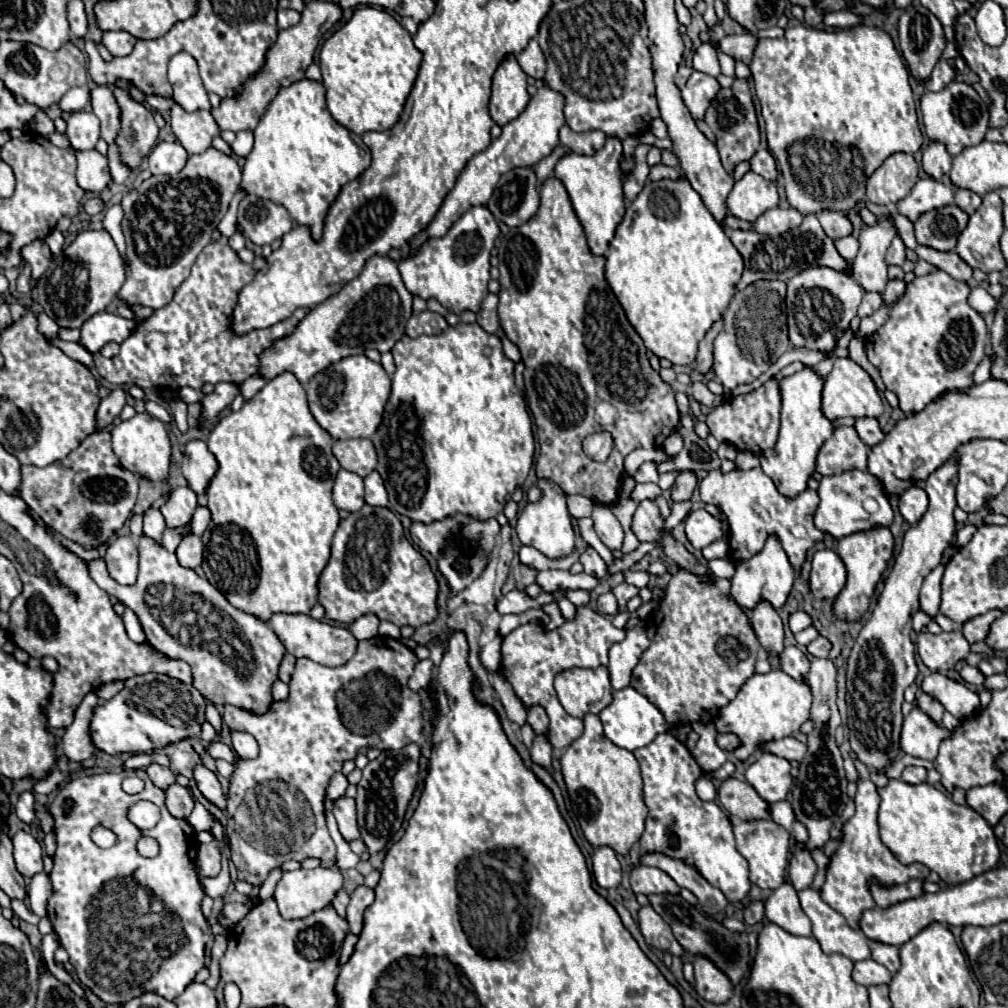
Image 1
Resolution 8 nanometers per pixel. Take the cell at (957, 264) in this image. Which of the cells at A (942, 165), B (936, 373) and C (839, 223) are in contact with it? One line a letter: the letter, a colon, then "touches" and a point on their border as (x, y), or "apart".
A: apart
B: touches (952, 276)
C: apart

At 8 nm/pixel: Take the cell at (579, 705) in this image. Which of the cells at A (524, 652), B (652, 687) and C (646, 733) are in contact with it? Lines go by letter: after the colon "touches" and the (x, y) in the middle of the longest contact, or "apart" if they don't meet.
A: touches (556, 692)
B: apart
C: touches (608, 704)

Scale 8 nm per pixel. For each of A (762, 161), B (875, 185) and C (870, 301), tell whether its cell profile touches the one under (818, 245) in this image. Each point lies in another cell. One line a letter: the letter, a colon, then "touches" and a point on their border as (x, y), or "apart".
A: apart
B: apart
C: apart

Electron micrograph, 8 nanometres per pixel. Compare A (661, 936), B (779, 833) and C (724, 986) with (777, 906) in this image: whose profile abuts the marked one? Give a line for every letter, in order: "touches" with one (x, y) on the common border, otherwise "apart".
A: apart
B: touches (777, 887)
C: apart

